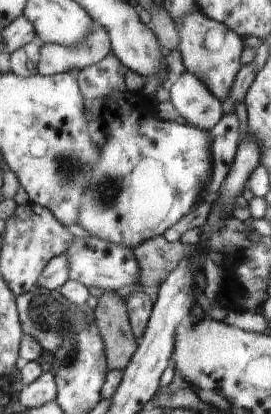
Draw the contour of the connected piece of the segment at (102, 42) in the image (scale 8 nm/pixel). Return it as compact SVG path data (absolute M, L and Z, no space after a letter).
M93 19L87 34L74 45L43 43L40 46L36 69L40 75L47 76L69 73L70 70L80 71L97 64L111 52L111 41L107 30Z

